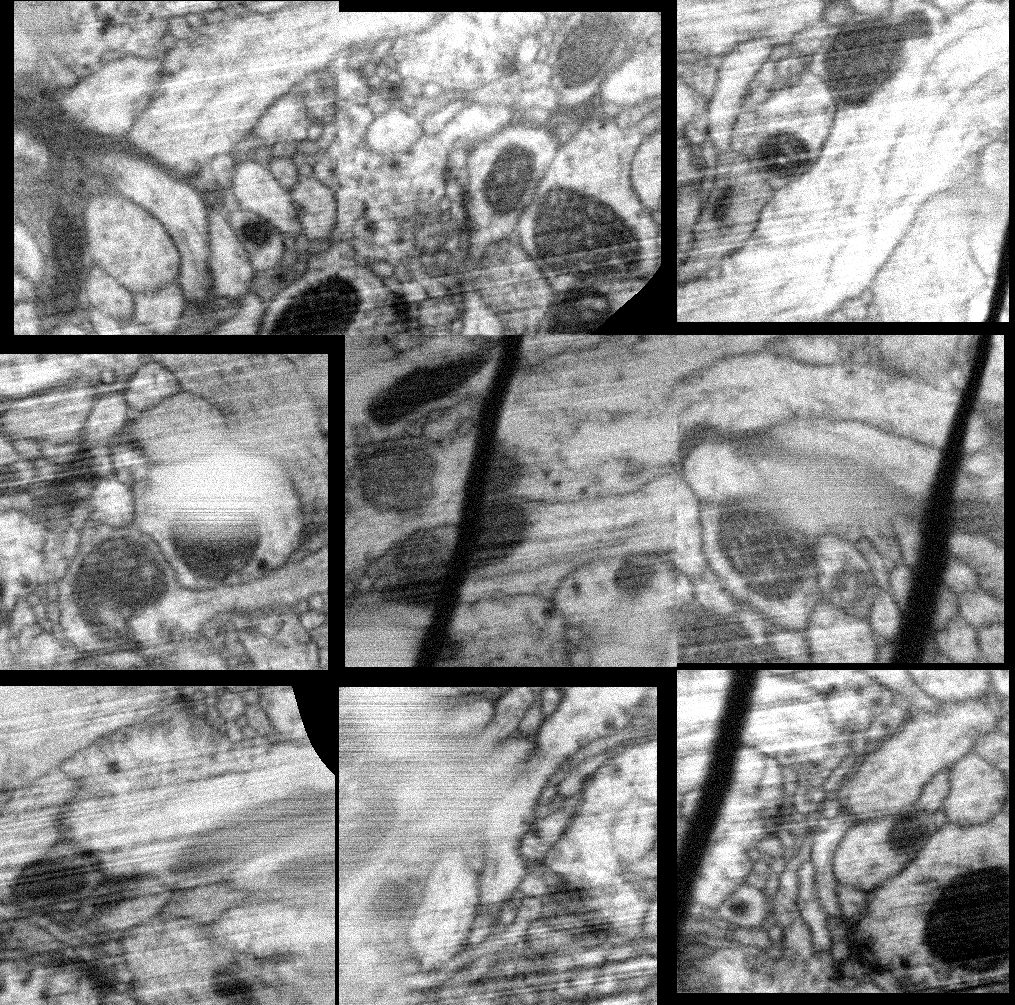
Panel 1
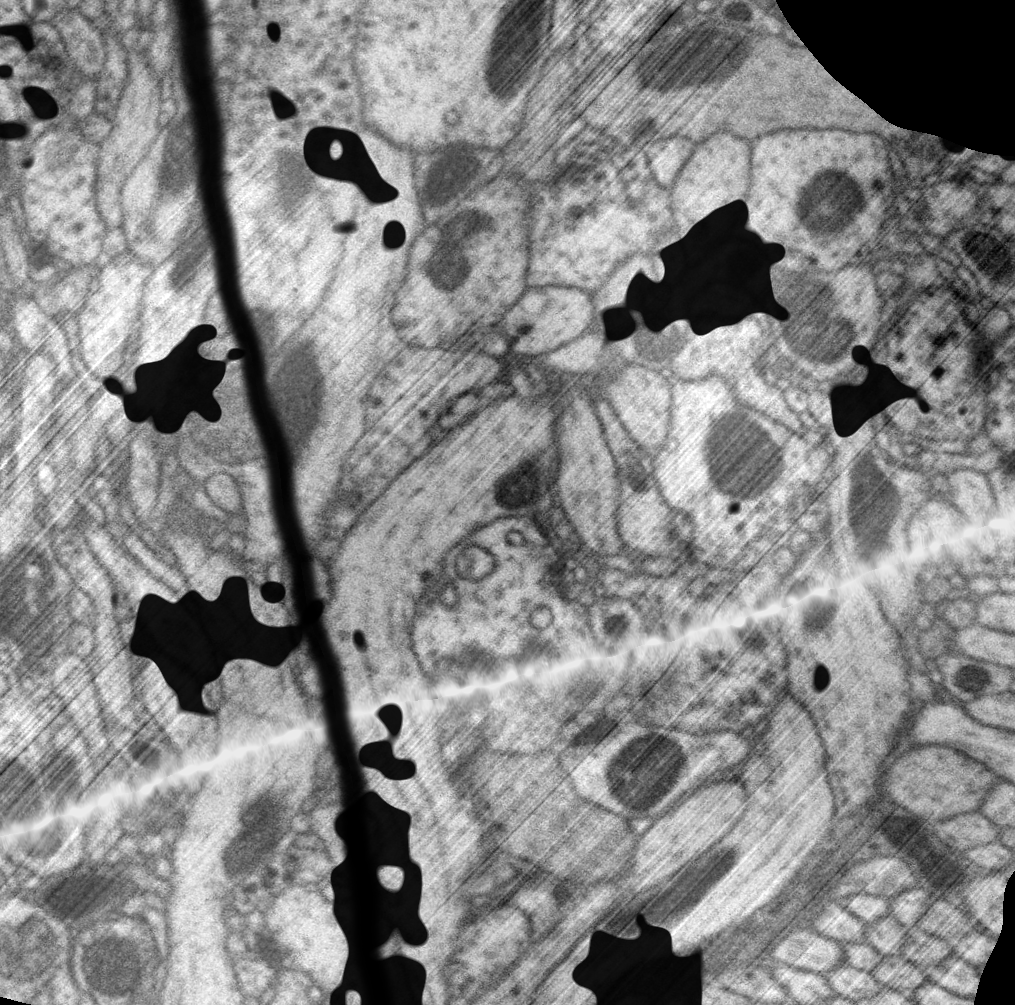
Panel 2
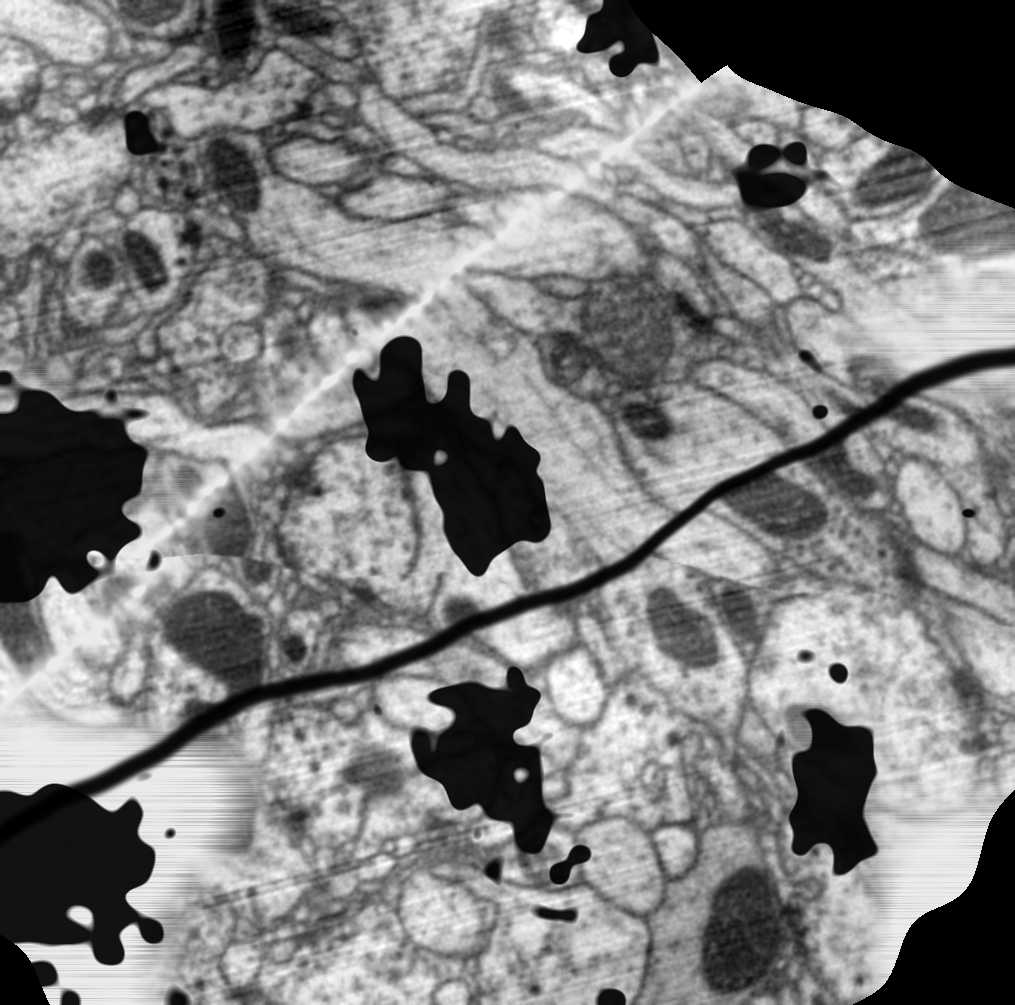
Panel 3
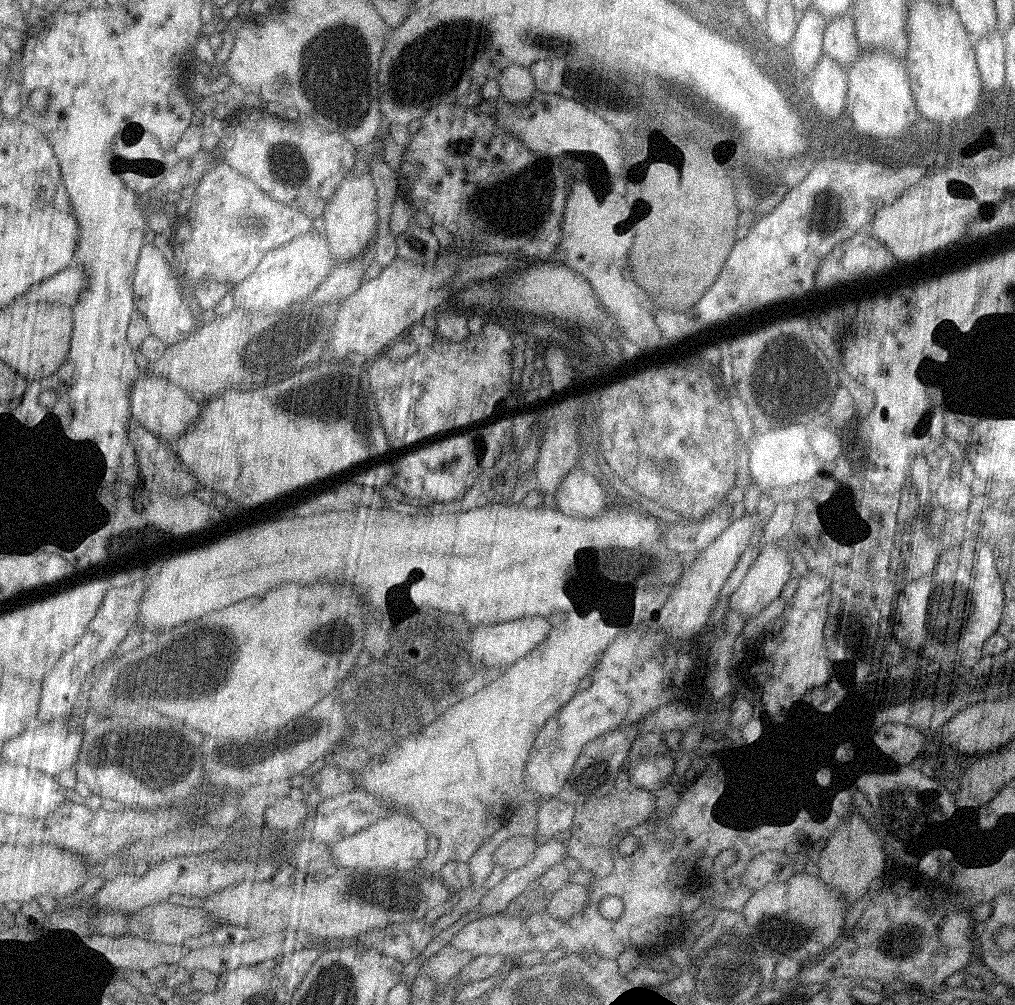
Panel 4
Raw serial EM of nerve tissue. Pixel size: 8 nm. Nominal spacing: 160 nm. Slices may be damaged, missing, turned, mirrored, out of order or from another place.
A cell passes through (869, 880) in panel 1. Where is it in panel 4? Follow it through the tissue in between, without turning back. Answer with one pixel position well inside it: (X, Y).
(350, 217)

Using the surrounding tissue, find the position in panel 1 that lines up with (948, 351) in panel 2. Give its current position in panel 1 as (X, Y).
(495, 44)

